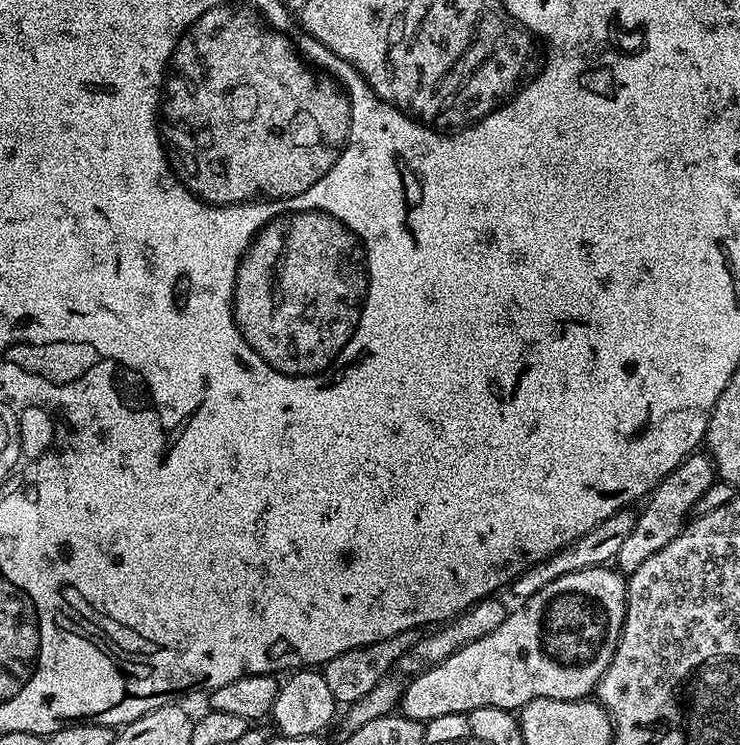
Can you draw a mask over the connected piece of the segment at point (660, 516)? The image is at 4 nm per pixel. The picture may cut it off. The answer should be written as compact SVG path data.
M704 450L693 452L678 467L670 470L670 474L666 474L666 478L662 478L662 482L658 482L643 501L644 509L639 509L634 530L630 530L624 544L618 549L615 567L621 573L630 574L638 570L638 566L642 566L646 558L658 554L658 550L662 550L666 542L674 542L674 538L678 538L693 515L698 498L702 498L702 494L706 494L706 490L710 490L710 486L717 483L717 480L716 464Z

